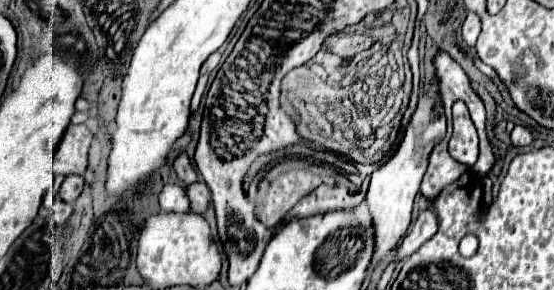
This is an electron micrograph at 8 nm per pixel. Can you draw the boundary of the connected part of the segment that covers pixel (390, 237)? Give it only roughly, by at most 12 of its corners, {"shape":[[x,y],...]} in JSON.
{"shape":[[436,79],[396,155],[370,175],[368,273],[406,235],[432,147],[446,133]]}

